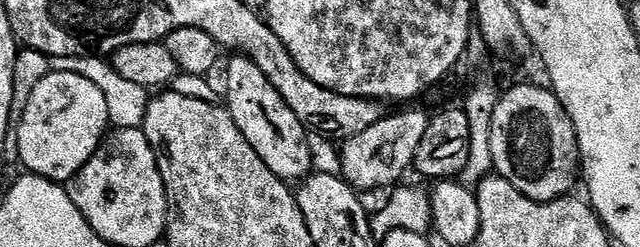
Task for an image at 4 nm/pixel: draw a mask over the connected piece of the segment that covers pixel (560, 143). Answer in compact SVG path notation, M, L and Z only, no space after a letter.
M539 86L530 98L530 106L526 108L526 124L524 130L518 136L518 144L516 148L508 150L508 164L510 166L510 174L503 174L503 178L512 186L516 186L516 190L520 190L520 194L524 194L528 198L532 198L536 202L546 204L550 200L560 200L567 195L566 192L574 184L574 176L576 180L576 173L580 168L580 161L578 158L578 143L576 142L576 134L572 122L568 118L568 114L562 108L562 103L554 95L549 87Z

